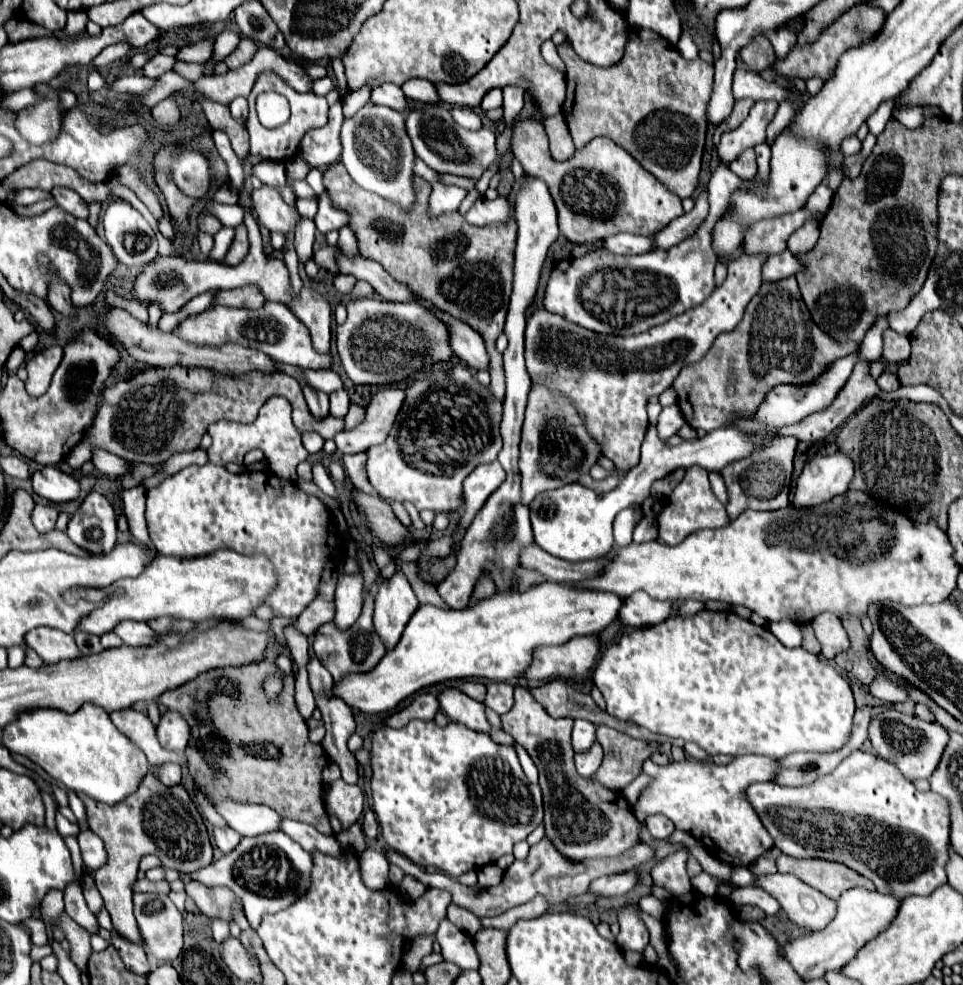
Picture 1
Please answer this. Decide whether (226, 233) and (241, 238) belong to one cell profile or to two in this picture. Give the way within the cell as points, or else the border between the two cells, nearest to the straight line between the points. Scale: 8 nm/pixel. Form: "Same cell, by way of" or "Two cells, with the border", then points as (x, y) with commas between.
Two cells, with the border (223, 260), (225, 259), (225, 256), (228, 254), (230, 247), (232, 246), (236, 228)

